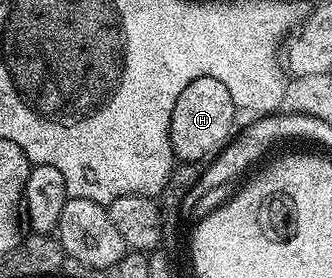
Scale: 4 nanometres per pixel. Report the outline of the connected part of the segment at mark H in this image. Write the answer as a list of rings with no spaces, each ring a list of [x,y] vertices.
[[[196,77],[196,81],[182,84],[170,118],[170,148],[179,164],[212,160],[231,142],[235,131],[232,93],[228,93],[224,81],[216,77]]]

